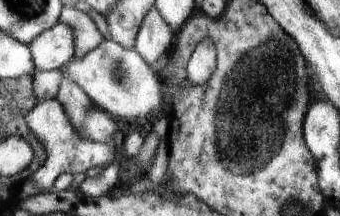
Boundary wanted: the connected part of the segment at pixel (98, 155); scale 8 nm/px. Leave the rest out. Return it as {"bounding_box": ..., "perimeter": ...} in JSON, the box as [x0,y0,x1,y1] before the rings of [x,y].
{"bounding_box":[25,98,117,193],"perimeter":[[[57,98],[38,101],[35,107],[25,116],[25,119],[28,128],[43,144],[47,154],[45,163],[30,177],[35,183],[35,187],[42,191],[41,193],[53,190],[52,186],[55,179],[63,173],[77,175],[77,173],[87,173],[93,167],[107,167],[117,156],[115,148],[99,143],[94,138],[90,138],[89,141],[81,141],[71,125],[64,107]]]}

